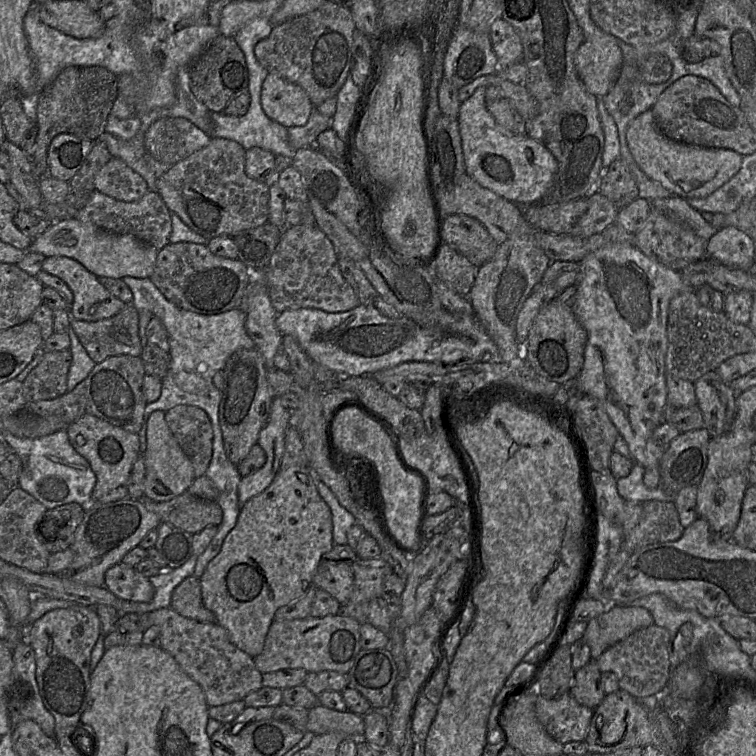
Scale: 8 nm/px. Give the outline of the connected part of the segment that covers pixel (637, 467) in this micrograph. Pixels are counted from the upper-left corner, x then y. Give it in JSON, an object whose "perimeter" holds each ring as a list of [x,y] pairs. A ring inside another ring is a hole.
{"perimeter":[[[634,463],[633,468],[631,469],[630,474],[627,477],[617,479],[617,491],[619,495],[625,501],[633,502],[646,502],[651,500],[657,501],[673,501],[676,493],[666,493],[661,486],[661,477],[659,481],[659,486],[656,488],[648,488],[643,482],[645,468],[638,463]]]}

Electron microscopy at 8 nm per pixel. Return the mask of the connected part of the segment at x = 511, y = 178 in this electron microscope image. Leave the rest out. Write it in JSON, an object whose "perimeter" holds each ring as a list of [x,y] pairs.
{"perimeter":[[[484,86],[478,87],[470,98],[461,102],[457,116],[466,173],[481,186],[521,207],[539,203],[553,184],[558,162],[542,143],[527,134],[513,134],[495,121],[486,107],[486,89]]]}

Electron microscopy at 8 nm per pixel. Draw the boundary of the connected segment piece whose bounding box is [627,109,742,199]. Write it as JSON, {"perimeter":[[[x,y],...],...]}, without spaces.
{"perimeter":[[[652,109],[630,123],[627,143],[636,163],[649,178],[659,181],[672,195],[684,199],[710,195],[731,179],[742,163],[742,156],[733,150],[689,145],[666,137],[657,128]]]}

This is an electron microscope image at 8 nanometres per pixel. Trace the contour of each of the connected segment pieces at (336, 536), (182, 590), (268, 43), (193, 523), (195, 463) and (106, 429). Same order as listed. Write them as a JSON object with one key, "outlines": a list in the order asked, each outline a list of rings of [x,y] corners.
{"outlines":[[[[317,480],[317,489],[331,510],[333,543],[335,545],[348,544],[347,533],[356,523],[355,517],[340,504],[335,494],[325,483]]],[[[194,576],[186,578],[173,590],[170,608],[183,617],[201,623],[216,621],[213,612],[202,602],[200,581]]],[[[324,1],[316,10],[274,26],[268,37],[257,43],[254,53],[268,73],[275,73],[299,85],[305,90],[311,103],[318,106],[336,96],[349,75],[355,29],[355,22],[348,6]]],[[[187,491],[168,502],[153,502],[145,498],[136,501],[143,502],[161,522],[190,534],[196,534],[206,527],[218,527],[222,522],[222,510],[216,502],[197,498]]],[[[179,404],[165,412],[165,422],[189,458],[195,478],[203,476],[211,461],[213,447],[212,425],[206,412]]],[[[83,415],[67,427],[69,442],[87,460],[96,476],[92,502],[110,503],[128,497],[128,480],[135,460],[139,457],[139,438],[95,416]]]]}

